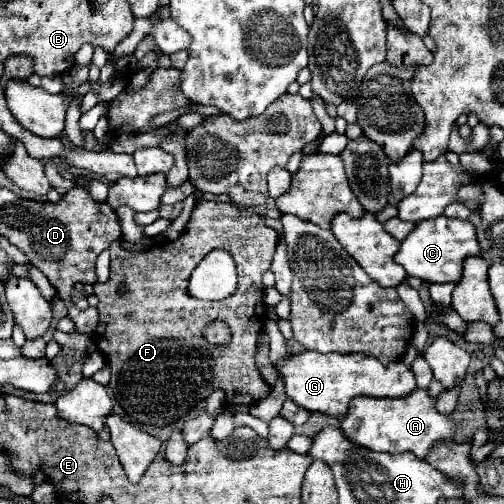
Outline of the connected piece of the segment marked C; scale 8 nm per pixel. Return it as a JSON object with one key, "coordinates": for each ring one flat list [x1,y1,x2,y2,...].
{"coordinates":[[441,215,419,221,415,229,401,241,401,247,393,259,403,265,411,277,427,283,457,283,461,279,463,259,469,255,481,255,473,223]]}

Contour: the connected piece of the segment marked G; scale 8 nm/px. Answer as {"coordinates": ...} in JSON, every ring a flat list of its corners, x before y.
{"coordinates":[[303,351,287,355,275,363,275,369,281,373,287,397,293,399,307,411,323,411,333,417,347,415,349,401,357,395,371,397,403,397,415,389,415,377,411,369,403,363,391,363,385,367,381,361,363,355,363,353,317,353]]}

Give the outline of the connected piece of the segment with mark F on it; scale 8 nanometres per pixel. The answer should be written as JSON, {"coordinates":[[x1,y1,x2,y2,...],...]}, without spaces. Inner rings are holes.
{"coordinates":[[201,199,201,201,195,205,195,209,193,209,193,215,191,215,191,221,189,221,187,231,181,233,175,241,167,241,167,243,161,243,161,245,153,245,153,247,141,249,141,251,125,249,125,247,121,245,121,239,117,239,117,241,113,241,113,243,109,245,109,251,111,251,111,277,109,277,107,283,97,283,97,285,95,285,95,295,97,295,97,299,99,299,99,305,97,305,97,311,99,311,99,327,97,327,95,335,93,335,93,339,95,339,95,343,97,343,97,349,105,355,107,365,109,365,109,369,111,369,109,387,111,387,111,391,115,393,115,399,119,401,119,405,125,409,125,413,127,413,133,421,143,423,143,425,153,425,153,427,167,427,167,425,181,423,187,415,191,415,191,413,197,409,197,403,205,401,215,389,223,389,223,391,225,391,225,401,227,401,229,405,237,405,237,403,253,405,253,403,265,399,265,397,271,393,271,387,269,387,269,385,263,381,263,377,259,375,253,357,255,357,257,333,263,329,263,321,265,321,265,305,263,305,263,283,261,283,261,275,271,267,273,247,275,247,275,243,277,243,277,237,279,237,277,231,271,229,271,227,267,227,265,221,263,221,263,217,257,215,257,213,253,213,253,211,243,211,243,209,239,209,239,207,233,205,233,203,219,203,219,201,203,201,203,199],[233,229,241,229,241,231,245,233,245,237,241,239,241,241,243,241,241,245,239,245,237,241,233,241,233,239,235,239,235,237,233,237],[213,249,229,249,229,251,231,251,231,255,233,255,233,259,235,259,235,265,237,265,237,275,239,275,237,291,235,291,231,297,221,299,221,301,199,301,199,299,191,297,189,291,187,291,189,277,191,277,193,269,199,265,199,261,201,261,207,253,211,253],[119,283,125,283,125,285,127,285,129,291,127,291,125,295,119,295,119,293,117,293],[215,321,223,321,223,323,229,325,229,329,231,329,231,341,229,341,227,345,217,347,217,345,209,345,209,343,207,343,207,339,205,339,205,335,203,335,203,333,205,333,205,327,211,325,211,323,215,323]]}

